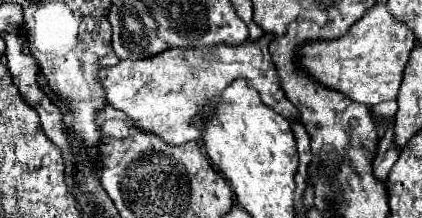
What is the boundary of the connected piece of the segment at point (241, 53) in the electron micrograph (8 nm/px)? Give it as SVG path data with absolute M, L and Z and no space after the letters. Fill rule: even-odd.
M270 35L252 43L246 39L238 47L216 45L196 49L166 49L146 59L126 59L114 67L100 67L98 77L106 91L106 103L124 111L144 133L154 133L168 145L180 145L200 139L200 109L218 95L232 79L248 77L262 101L286 119L298 121L296 107L286 99L272 57L268 53Z

